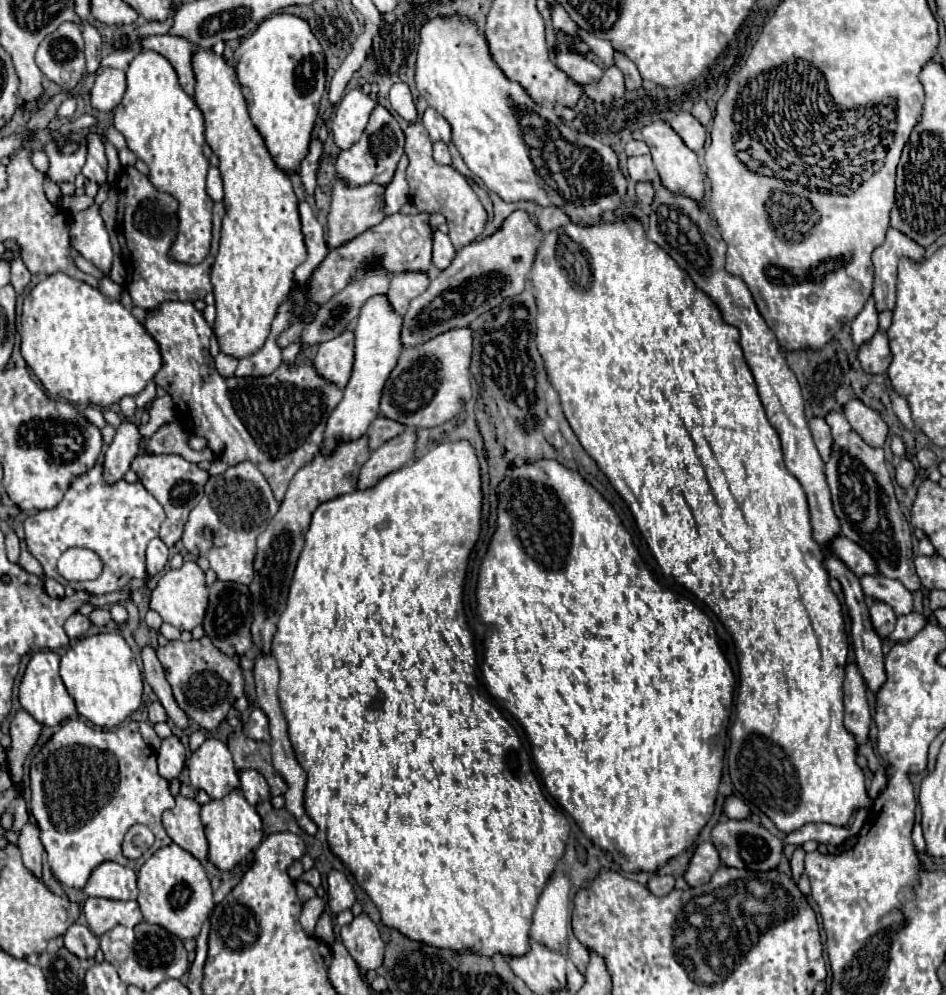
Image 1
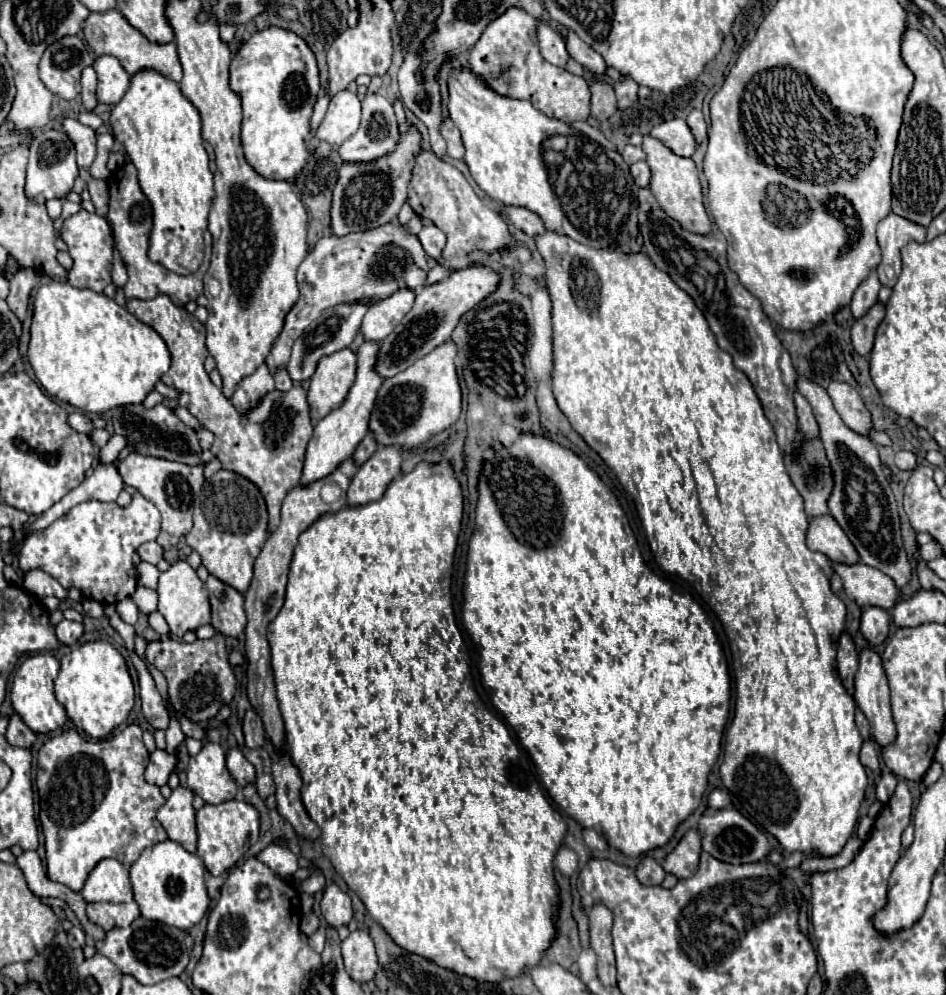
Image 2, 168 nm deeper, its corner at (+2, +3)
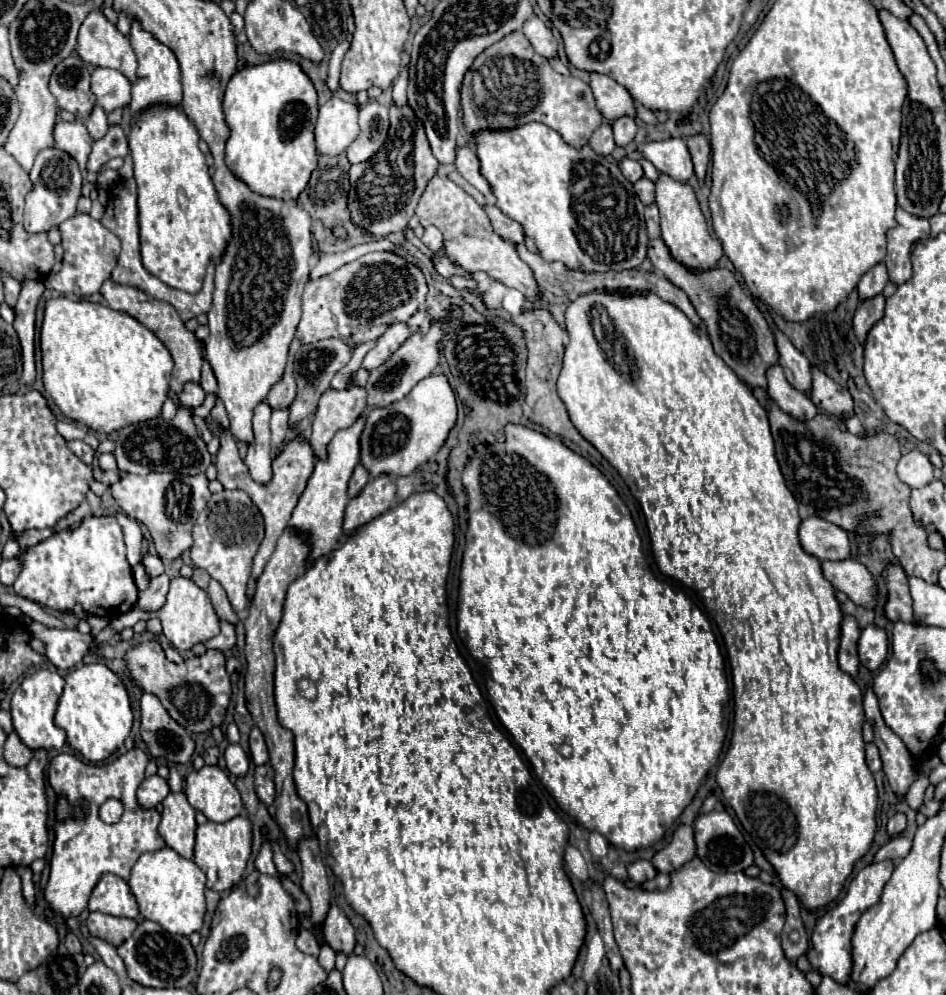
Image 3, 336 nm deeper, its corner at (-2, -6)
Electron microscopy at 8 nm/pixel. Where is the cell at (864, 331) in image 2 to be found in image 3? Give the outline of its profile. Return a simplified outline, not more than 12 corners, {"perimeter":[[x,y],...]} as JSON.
{"perimeter":[[884,296],[864,300],[854,314],[854,334],[866,342],[884,316]]}

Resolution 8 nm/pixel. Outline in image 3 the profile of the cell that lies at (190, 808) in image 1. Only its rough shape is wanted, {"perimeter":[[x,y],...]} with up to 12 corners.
{"perimeter":[[184,792],[164,800],[160,836],[182,858],[194,856],[196,810]]}

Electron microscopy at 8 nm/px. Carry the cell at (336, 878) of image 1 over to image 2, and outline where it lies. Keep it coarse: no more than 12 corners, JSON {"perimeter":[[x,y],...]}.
{"perimeter":[[334,883],[325,887],[320,909],[340,929],[352,921],[350,897]]}

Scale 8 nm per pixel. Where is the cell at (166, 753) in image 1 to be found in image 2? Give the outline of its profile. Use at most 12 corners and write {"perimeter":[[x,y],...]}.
{"perimeter":[[156,749],[150,755],[146,783],[166,785],[176,765],[174,755]]}

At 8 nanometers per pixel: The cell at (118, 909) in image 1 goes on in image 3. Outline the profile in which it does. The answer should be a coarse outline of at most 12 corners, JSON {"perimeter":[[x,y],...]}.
{"perimeter":[[90,912],[90,934],[118,946],[138,920]]}

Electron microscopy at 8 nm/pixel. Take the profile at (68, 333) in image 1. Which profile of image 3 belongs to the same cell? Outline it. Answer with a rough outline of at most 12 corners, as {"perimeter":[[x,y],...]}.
{"perimeter":[[58,296],[44,390],[96,432],[160,416],[174,360],[132,316]]}

